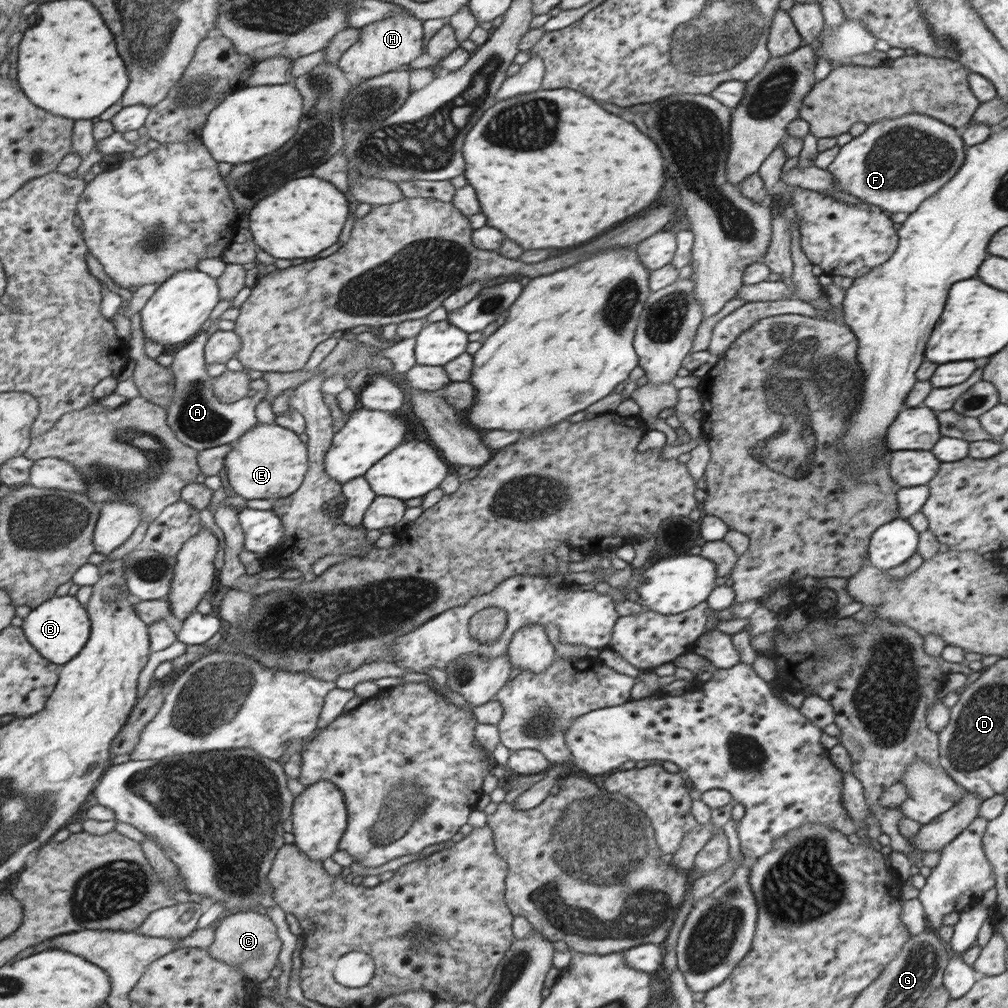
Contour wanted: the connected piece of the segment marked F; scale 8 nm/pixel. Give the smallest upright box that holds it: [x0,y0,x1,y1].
[824,114,964,214]

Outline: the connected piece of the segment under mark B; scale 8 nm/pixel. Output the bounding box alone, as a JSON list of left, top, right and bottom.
[21,594,91,665]

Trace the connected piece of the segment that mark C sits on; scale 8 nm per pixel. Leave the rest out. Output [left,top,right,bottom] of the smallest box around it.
[208,910,282,983]

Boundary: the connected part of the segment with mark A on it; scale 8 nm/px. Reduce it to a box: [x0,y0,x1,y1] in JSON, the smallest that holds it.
[168,331,266,451]

